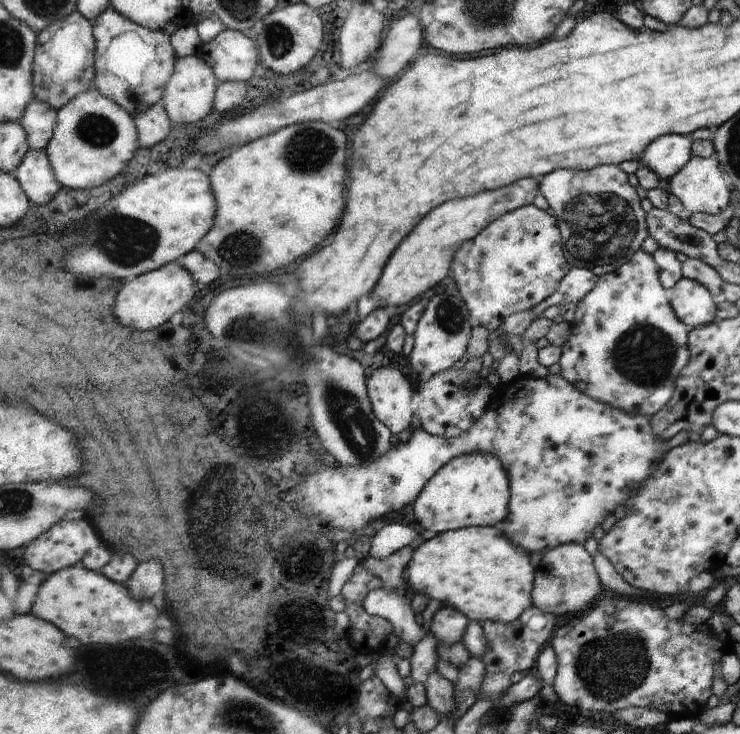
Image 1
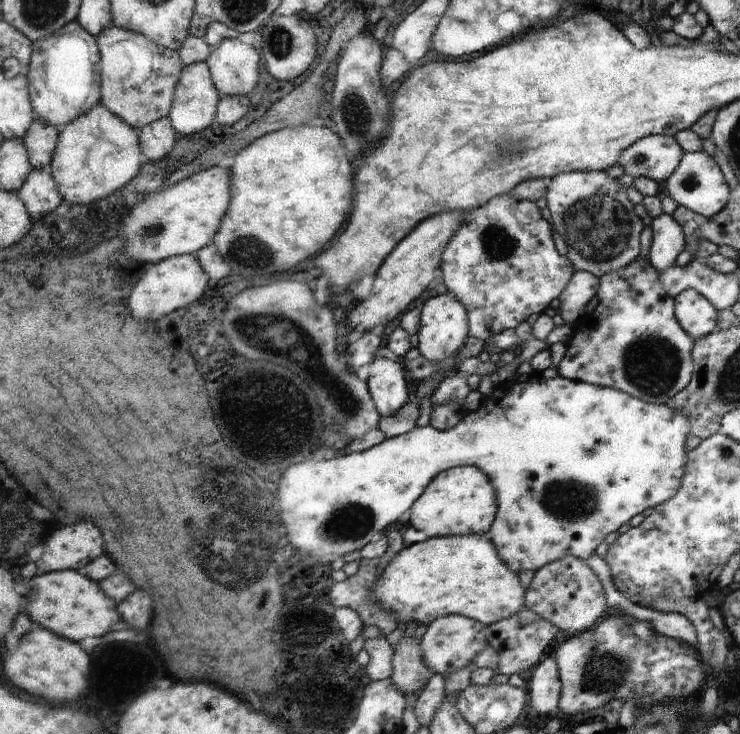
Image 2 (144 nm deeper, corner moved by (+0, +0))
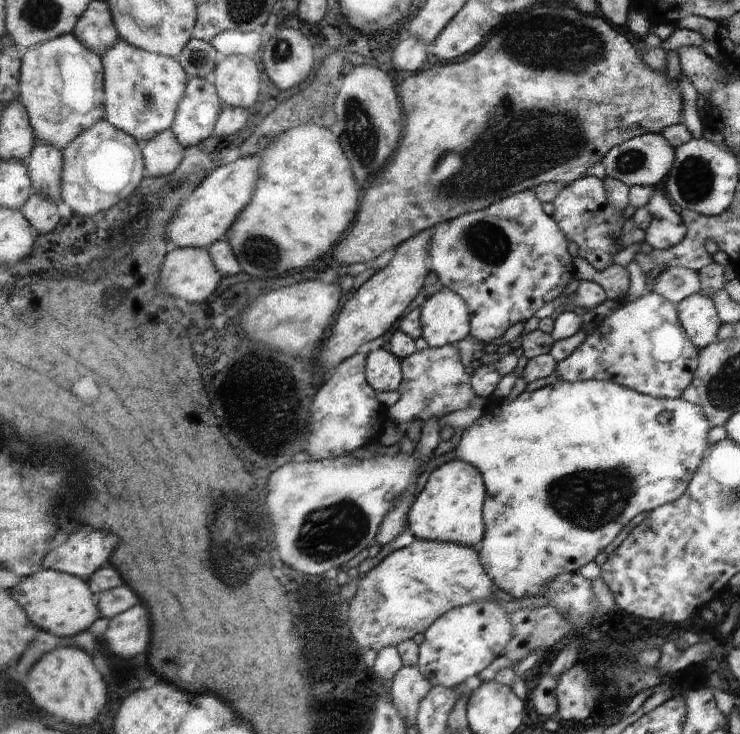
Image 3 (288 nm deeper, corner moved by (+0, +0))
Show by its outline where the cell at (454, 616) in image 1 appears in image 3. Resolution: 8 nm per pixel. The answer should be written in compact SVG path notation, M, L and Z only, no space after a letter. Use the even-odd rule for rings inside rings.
M479 602L455 608L447 616L441 616L425 634L425 640L419 648L421 654L417 666L433 682L433 686L457 688L469 678L475 678L475 674L485 672L495 656L505 652L505 646L511 638L513 624L499 608L499 602Z

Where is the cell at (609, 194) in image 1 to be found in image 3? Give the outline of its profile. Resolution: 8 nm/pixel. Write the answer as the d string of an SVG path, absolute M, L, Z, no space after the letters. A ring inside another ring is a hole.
M583 176L579 180L575 180L575 184L563 186L559 190L559 194L551 200L551 206L553 206L553 214L551 216L557 222L559 230L565 234L567 240L571 240L577 246L577 258L585 260L595 270L605 270L605 266L613 266L613 256L617 254L617 250L623 250L623 248L615 246L615 238L621 236L621 212L623 210L611 208L611 204L605 198L603 182L599 178L595 178L595 176Z

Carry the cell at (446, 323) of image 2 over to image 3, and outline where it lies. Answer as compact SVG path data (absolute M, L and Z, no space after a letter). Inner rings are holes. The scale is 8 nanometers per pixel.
M441 290L423 304L423 338L429 350L439 350L445 346L457 346L463 338L471 336L471 308L463 296L451 290Z

